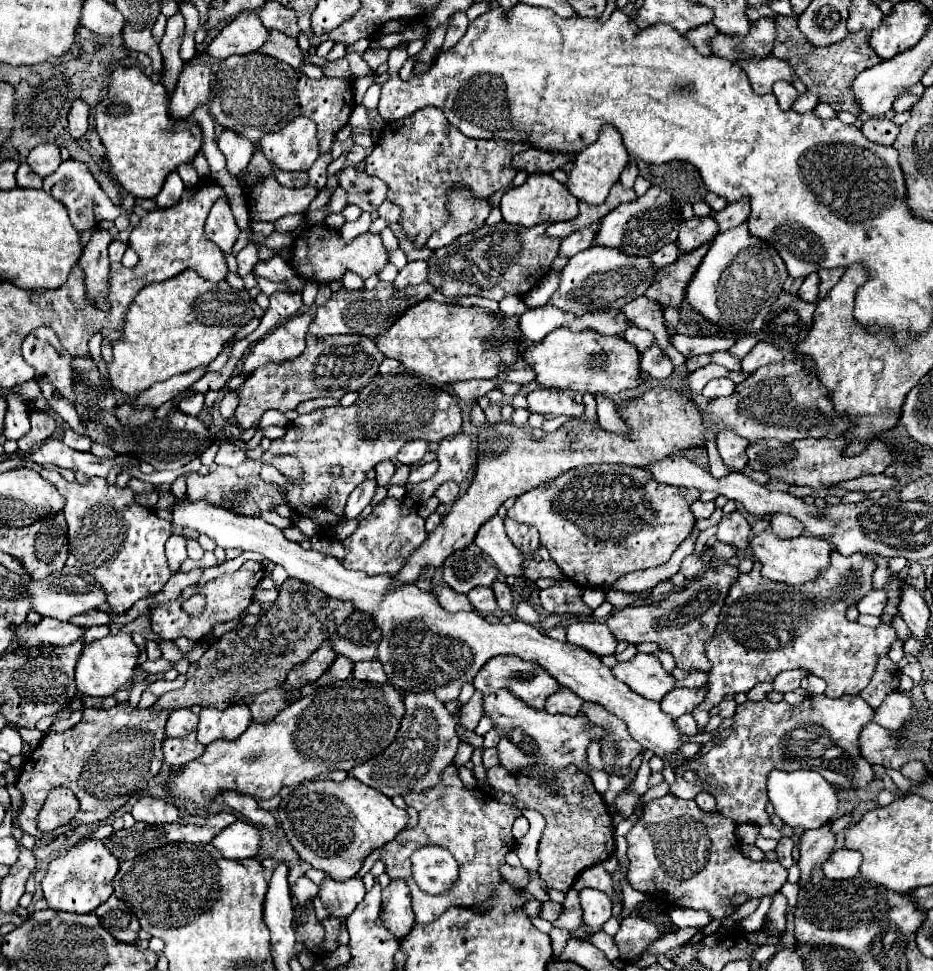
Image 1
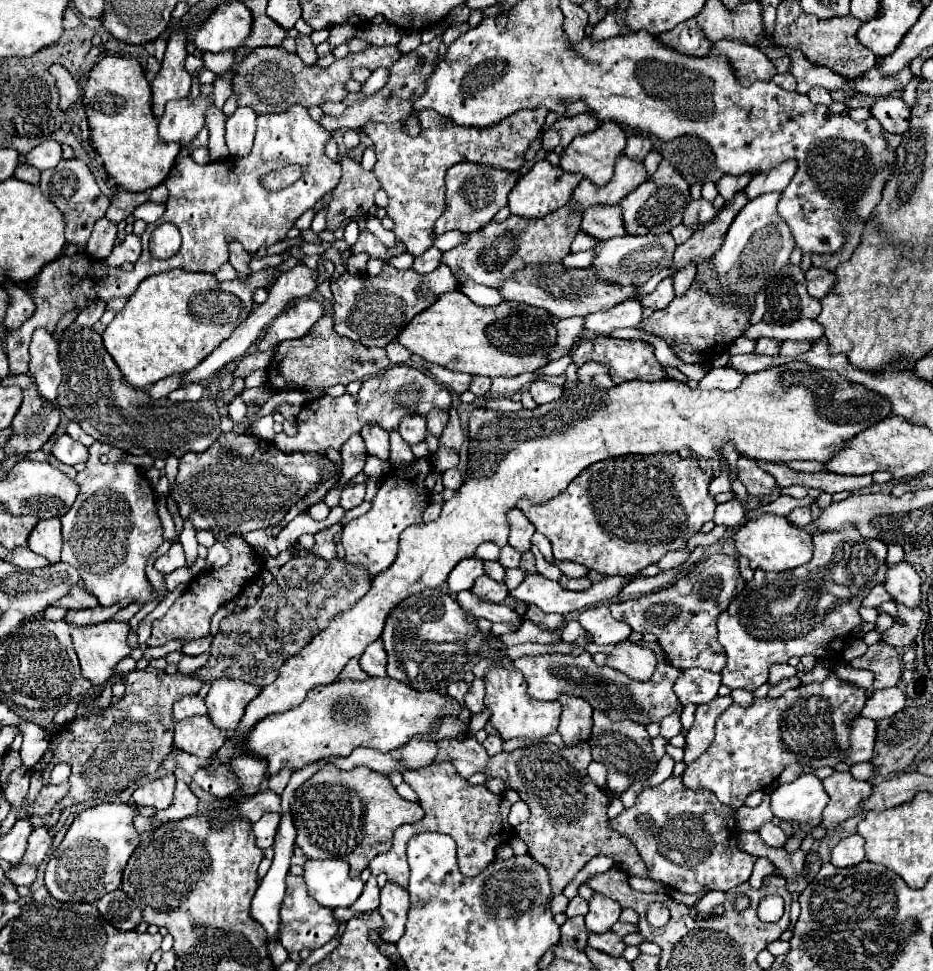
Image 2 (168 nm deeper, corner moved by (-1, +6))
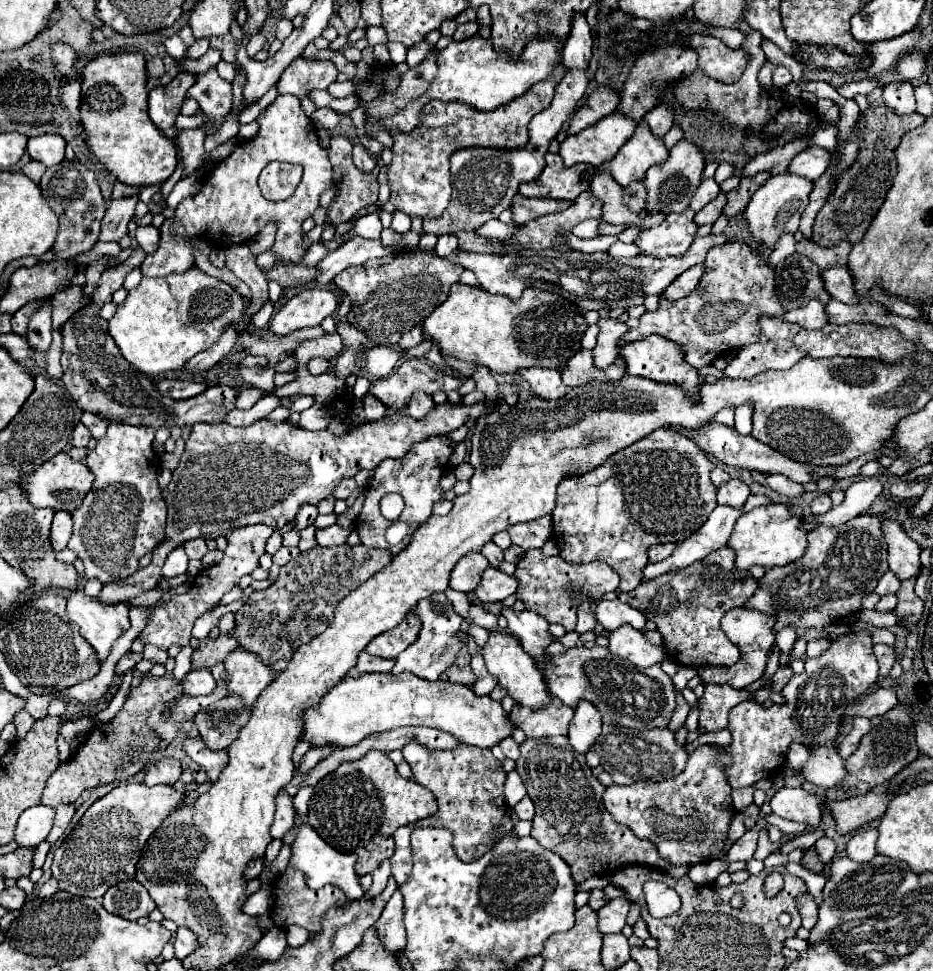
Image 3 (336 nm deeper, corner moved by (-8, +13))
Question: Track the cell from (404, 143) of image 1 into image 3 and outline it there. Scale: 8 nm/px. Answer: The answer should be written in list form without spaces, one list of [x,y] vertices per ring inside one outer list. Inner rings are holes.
[[[564,66],[552,74],[552,78],[538,82],[528,94],[516,98],[508,106],[500,106],[500,110],[480,112],[472,110],[472,106],[460,102],[430,102],[424,107],[422,126],[412,130],[410,134],[404,132],[390,132],[394,146],[392,146],[392,162],[388,164],[388,184],[392,190],[390,202],[394,208],[406,212],[410,218],[440,218],[450,204],[452,198],[452,184],[450,184],[450,156],[462,148],[524,148],[530,140],[528,124],[534,114],[542,112],[550,106],[554,88],[558,86],[560,78],[564,76]]]

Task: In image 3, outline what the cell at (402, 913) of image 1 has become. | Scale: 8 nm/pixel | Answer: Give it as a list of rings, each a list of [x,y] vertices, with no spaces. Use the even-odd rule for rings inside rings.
[[[400,888],[392,894],[388,904],[382,910],[382,916],[376,922],[376,932],[390,954],[396,954],[406,946],[406,934],[404,934],[404,896]]]

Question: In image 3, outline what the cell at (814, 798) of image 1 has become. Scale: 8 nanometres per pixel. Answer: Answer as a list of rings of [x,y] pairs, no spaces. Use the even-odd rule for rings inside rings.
[[[782,788],[774,794],[770,800],[770,808],[774,814],[786,818],[786,820],[796,820],[804,822],[808,826],[818,826],[822,820],[822,810],[824,810],[824,800],[818,794],[812,794],[808,790],[800,788]]]

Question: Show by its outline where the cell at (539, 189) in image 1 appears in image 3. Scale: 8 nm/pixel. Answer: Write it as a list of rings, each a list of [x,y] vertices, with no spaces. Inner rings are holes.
[[[546,154],[544,172],[520,186],[520,194],[526,198],[552,198],[552,200],[576,200],[578,194],[586,192],[596,168],[588,164],[564,166],[558,154]]]

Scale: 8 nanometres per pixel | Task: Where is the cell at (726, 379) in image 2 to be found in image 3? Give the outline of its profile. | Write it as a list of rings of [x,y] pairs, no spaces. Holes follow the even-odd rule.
[[[756,342],[744,346],[722,372],[726,378],[754,378],[764,370],[786,370],[804,356],[792,342]]]

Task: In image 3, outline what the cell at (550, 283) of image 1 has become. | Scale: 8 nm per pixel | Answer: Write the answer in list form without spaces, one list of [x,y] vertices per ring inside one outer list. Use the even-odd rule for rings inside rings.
[[[616,242],[616,244],[612,244],[606,252],[612,254],[612,256],[636,256],[636,254],[638,254],[636,246],[632,246],[632,244],[624,244],[624,242]]]

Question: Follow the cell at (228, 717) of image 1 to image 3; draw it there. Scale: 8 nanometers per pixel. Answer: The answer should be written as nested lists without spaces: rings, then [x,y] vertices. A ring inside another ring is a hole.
[[[232,650],[224,660],[226,678],[218,682],[218,686],[228,688],[228,696],[240,696],[244,706],[252,706],[260,692],[274,680],[272,670],[264,668],[256,654],[248,654],[246,650]]]

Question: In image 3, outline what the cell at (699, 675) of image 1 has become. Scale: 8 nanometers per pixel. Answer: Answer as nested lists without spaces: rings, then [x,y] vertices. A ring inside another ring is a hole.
[[[574,646],[562,654],[546,656],[542,676],[548,692],[558,696],[566,706],[576,708],[576,702],[584,698],[600,710],[602,722],[614,726],[640,730],[666,728],[676,708],[676,690],[672,678],[662,670],[660,662],[650,668],[638,668],[602,646]]]

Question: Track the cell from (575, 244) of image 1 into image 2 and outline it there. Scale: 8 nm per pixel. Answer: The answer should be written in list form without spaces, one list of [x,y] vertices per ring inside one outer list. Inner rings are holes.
[[[599,205],[593,209],[585,209],[581,229],[595,239],[613,239],[617,235],[625,235],[625,223],[621,221],[619,205]]]

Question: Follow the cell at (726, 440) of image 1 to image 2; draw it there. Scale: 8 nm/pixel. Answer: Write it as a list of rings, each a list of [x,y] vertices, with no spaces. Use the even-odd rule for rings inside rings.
[[[739,457],[737,475],[739,475],[739,481],[747,487],[749,495],[769,495],[777,487],[773,477],[763,469],[759,469],[755,459],[749,459],[749,457]]]

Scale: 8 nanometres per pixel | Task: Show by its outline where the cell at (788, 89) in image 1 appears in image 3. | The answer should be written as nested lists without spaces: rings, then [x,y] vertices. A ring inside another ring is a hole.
[[[778,66],[774,70],[774,76],[772,78],[774,78],[774,86],[776,88],[786,88],[792,82],[792,74],[790,74],[790,70],[786,66]]]

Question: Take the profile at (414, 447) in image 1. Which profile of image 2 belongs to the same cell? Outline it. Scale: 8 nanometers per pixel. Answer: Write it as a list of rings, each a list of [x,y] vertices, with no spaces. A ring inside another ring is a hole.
[[[403,417],[401,425],[399,425],[399,433],[409,445],[423,441],[425,433],[427,433],[425,417]]]

